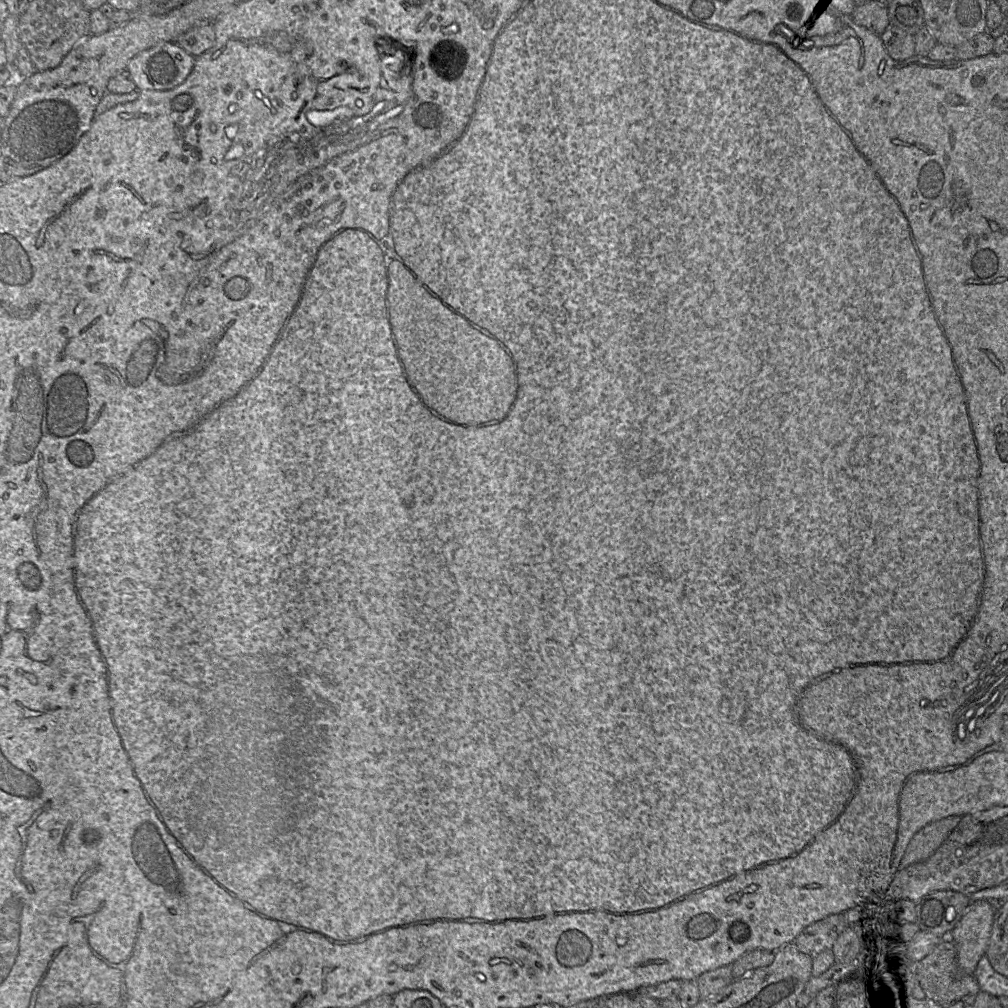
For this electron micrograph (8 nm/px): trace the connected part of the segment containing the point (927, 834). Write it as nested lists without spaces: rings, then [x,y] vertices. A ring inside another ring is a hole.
[[[949,816],[919,830],[909,842],[899,869],[928,859],[943,844],[961,821],[962,816]]]

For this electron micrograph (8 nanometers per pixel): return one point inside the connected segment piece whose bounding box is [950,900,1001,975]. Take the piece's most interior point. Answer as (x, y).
(970, 936)

